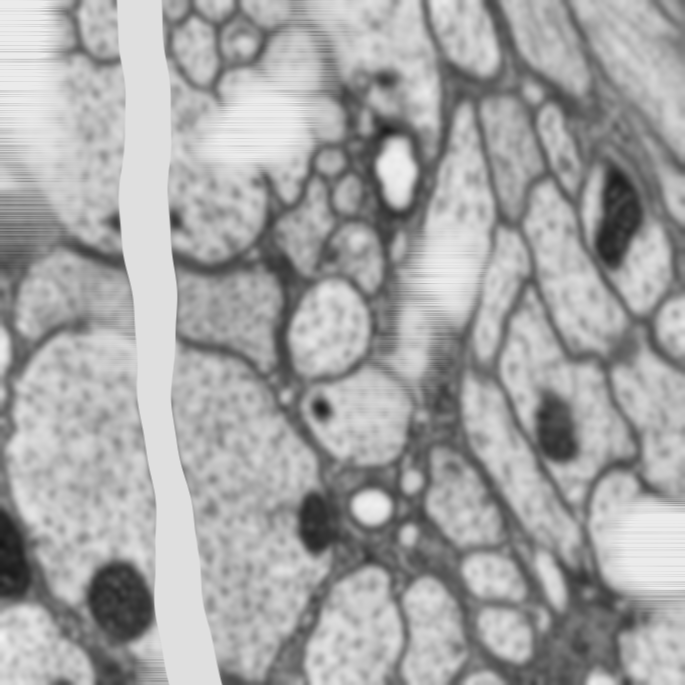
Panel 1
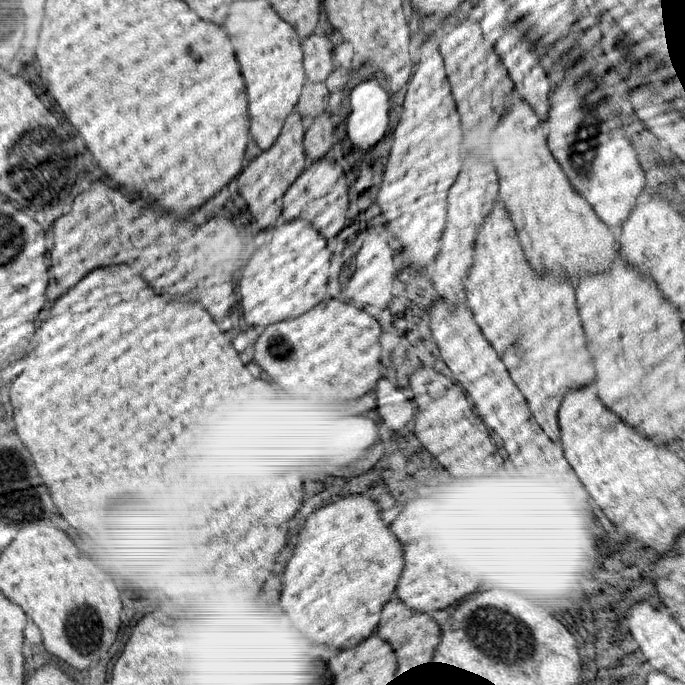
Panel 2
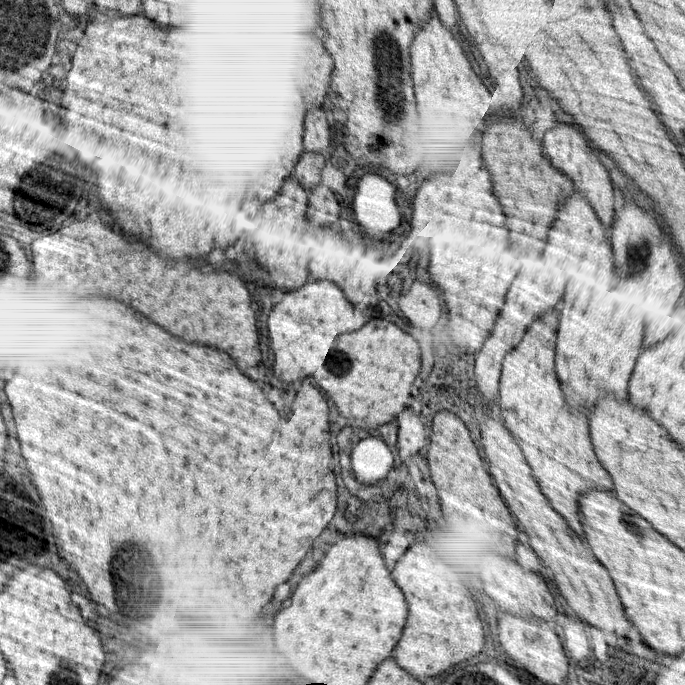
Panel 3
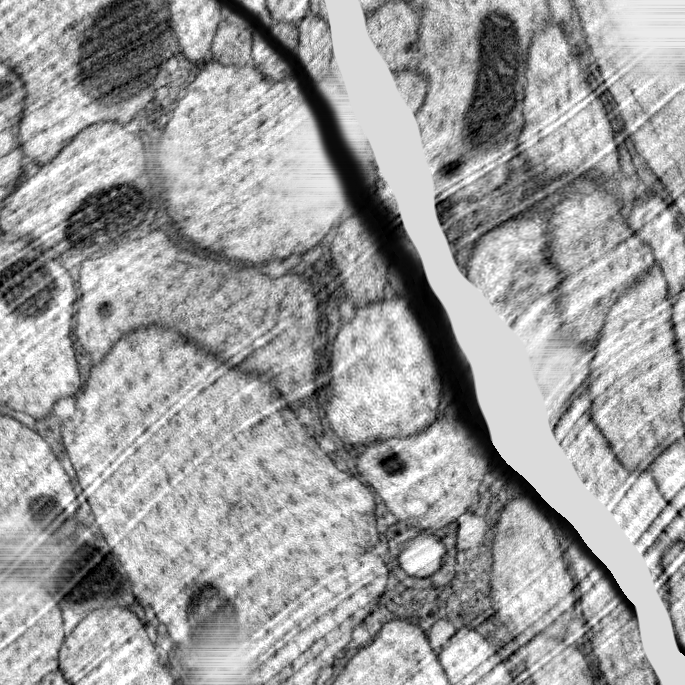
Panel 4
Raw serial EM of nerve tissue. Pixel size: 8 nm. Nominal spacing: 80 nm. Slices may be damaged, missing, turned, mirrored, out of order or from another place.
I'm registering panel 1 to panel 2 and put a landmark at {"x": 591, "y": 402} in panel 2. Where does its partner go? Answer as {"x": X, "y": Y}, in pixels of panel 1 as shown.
{"x": 629, "y": 489}

